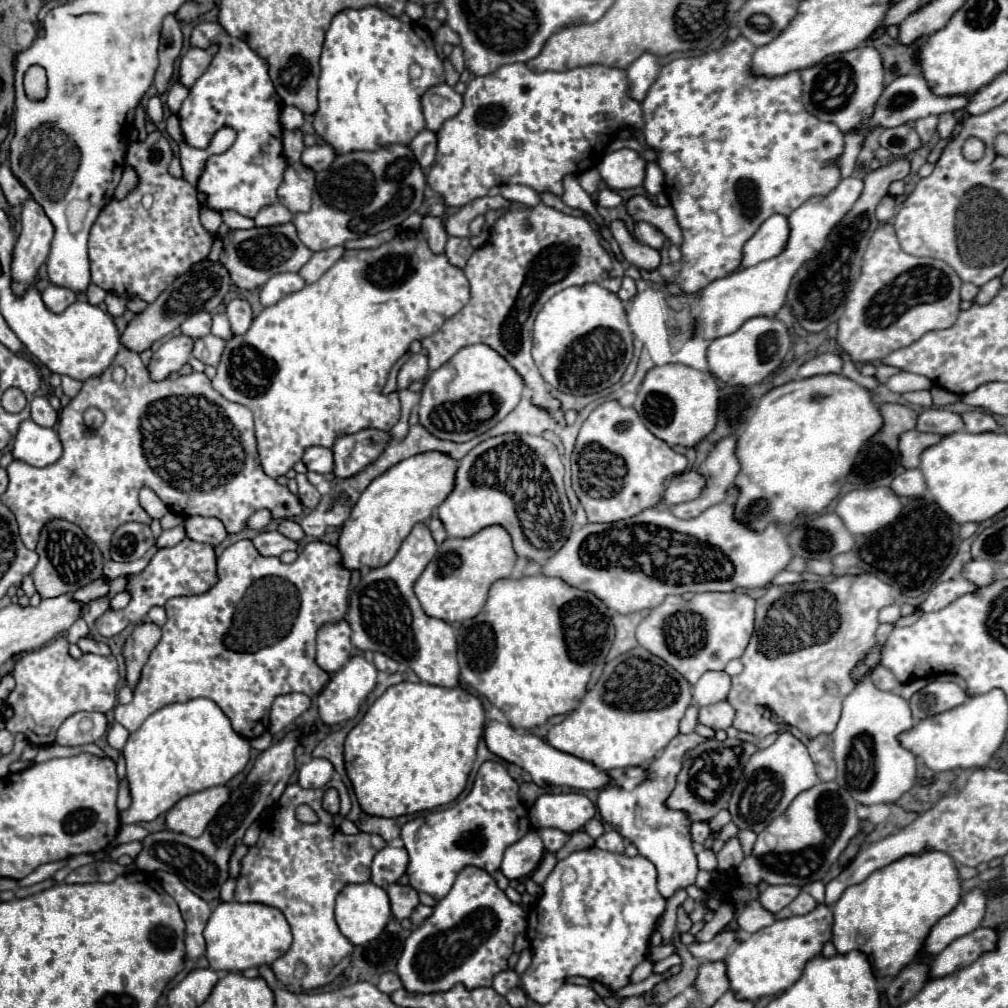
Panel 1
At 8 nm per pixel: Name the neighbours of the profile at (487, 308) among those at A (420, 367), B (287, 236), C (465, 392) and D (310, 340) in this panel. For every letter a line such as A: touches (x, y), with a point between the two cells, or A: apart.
A: touches (427, 358)
B: apart
C: touches (490, 348)
D: touches (457, 312)

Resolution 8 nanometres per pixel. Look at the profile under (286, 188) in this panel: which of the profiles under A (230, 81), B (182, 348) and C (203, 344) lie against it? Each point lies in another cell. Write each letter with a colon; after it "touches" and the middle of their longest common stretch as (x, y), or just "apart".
A: touches (281, 182)
B: apart
C: apart

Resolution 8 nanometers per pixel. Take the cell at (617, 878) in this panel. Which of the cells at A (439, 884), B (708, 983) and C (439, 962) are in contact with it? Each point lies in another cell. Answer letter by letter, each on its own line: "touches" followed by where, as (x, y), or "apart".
A: apart
B: apart
C: touches (527, 921)

